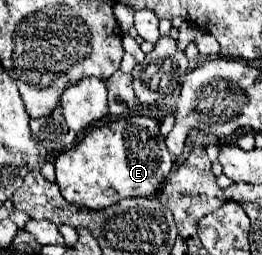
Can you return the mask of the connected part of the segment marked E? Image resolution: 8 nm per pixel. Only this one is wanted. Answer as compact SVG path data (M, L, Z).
M145 115L123 117L87 133L75 147L55 161L55 177L61 195L89 209L105 209L127 197L153 197L167 179L173 157L159 133L159 123Z

